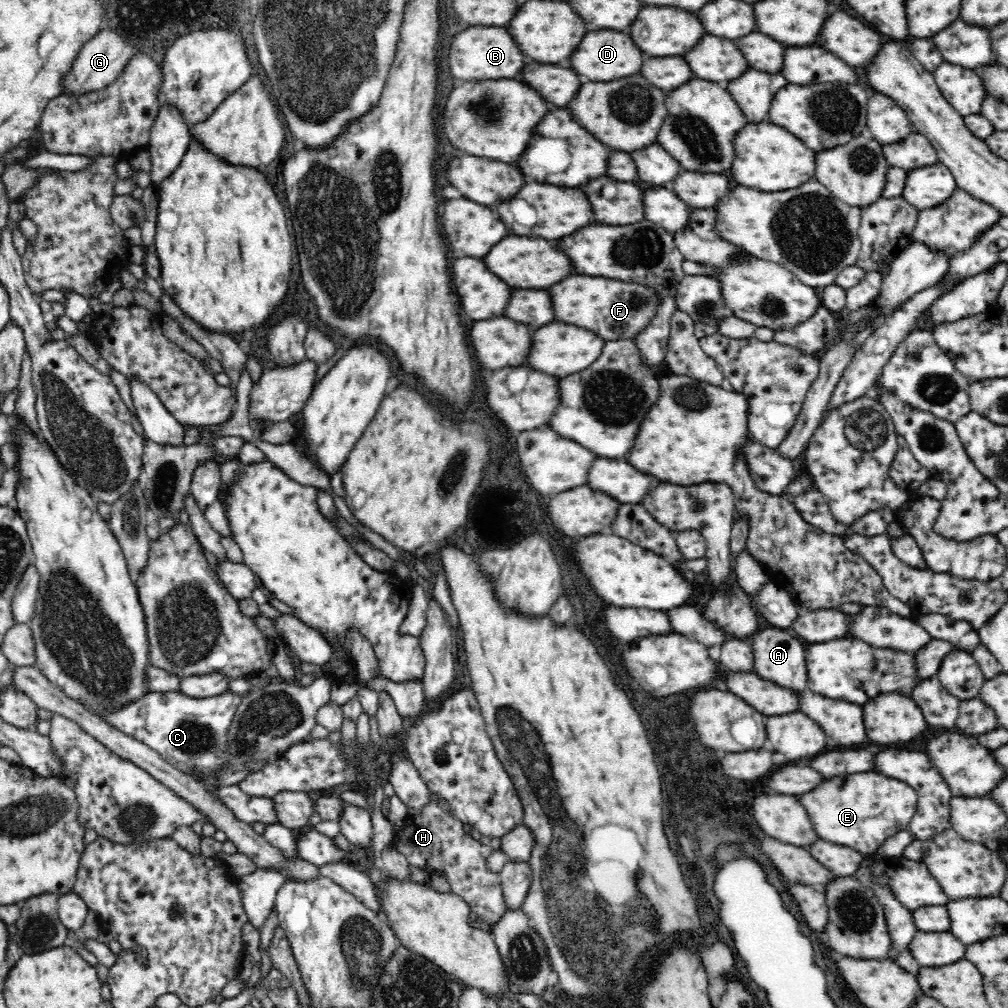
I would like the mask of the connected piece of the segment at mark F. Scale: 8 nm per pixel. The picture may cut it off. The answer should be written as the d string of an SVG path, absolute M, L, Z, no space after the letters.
M568 276L560 284L554 284L548 292L552 292L554 304L554 320L576 324L580 328L588 328L592 333L604 339L630 339L638 330L650 324L660 295L648 285L629 283L592 276Z

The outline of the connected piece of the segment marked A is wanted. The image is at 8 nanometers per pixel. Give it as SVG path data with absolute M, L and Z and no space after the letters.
M769 626L750 636L750 646L754 657L752 672L764 680L797 693L806 688L805 648L791 632Z

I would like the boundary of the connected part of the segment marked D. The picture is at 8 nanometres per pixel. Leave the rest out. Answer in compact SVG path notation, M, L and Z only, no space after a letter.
M600 30L600 32L588 32L576 48L576 52L570 56L570 66L580 74L586 76L592 82L608 82L624 76L632 76L634 72L640 70L642 64L642 54L634 46L628 34L614 32L614 30Z

